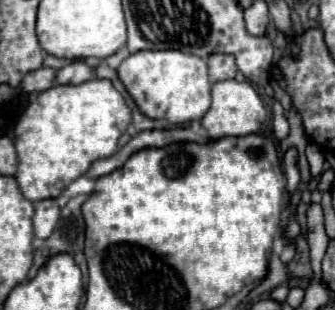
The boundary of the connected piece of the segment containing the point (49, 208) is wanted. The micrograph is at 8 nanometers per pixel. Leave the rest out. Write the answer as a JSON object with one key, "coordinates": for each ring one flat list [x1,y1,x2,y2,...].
{"coordinates":[[45,199,45,201,35,201,33,207,35,207,33,235,37,239,47,239,59,221,59,205,55,199]]}

